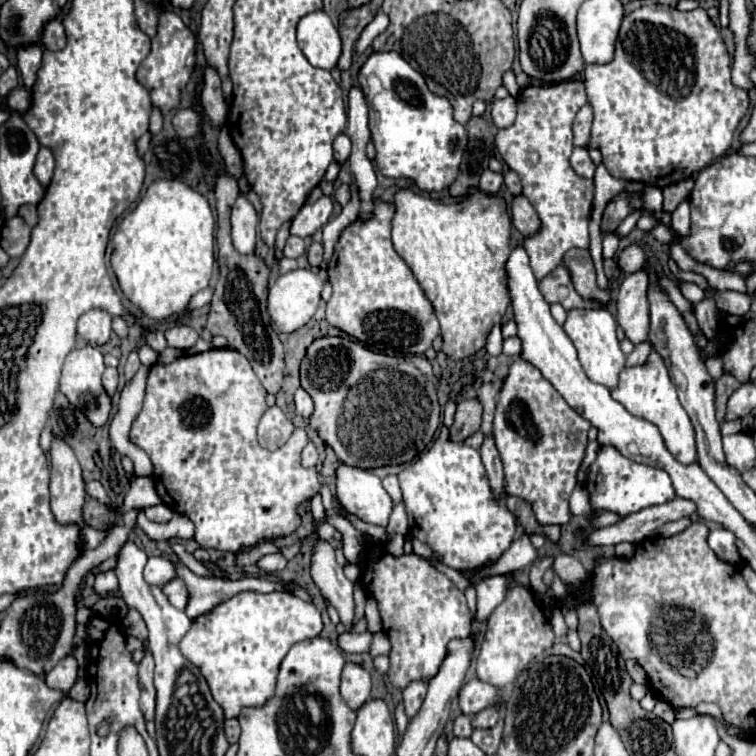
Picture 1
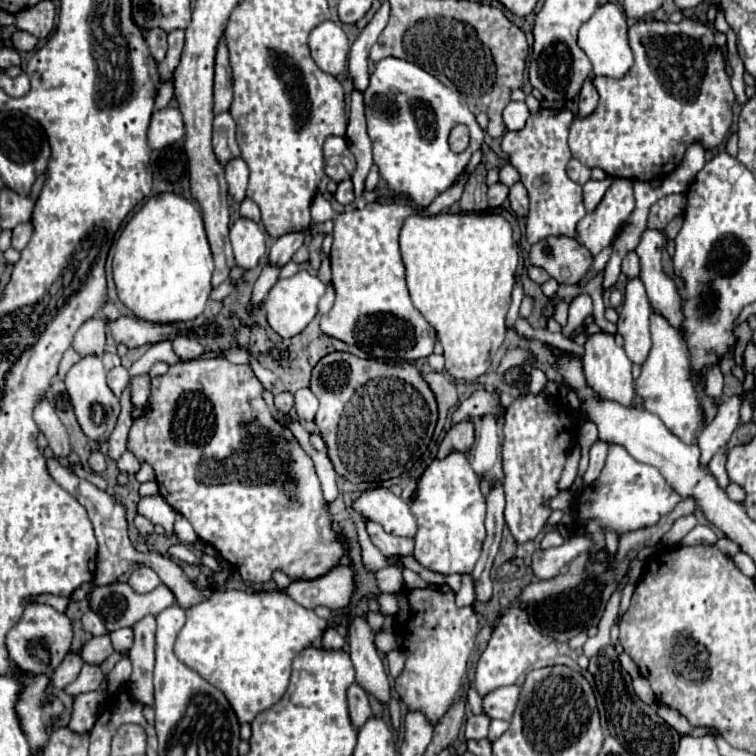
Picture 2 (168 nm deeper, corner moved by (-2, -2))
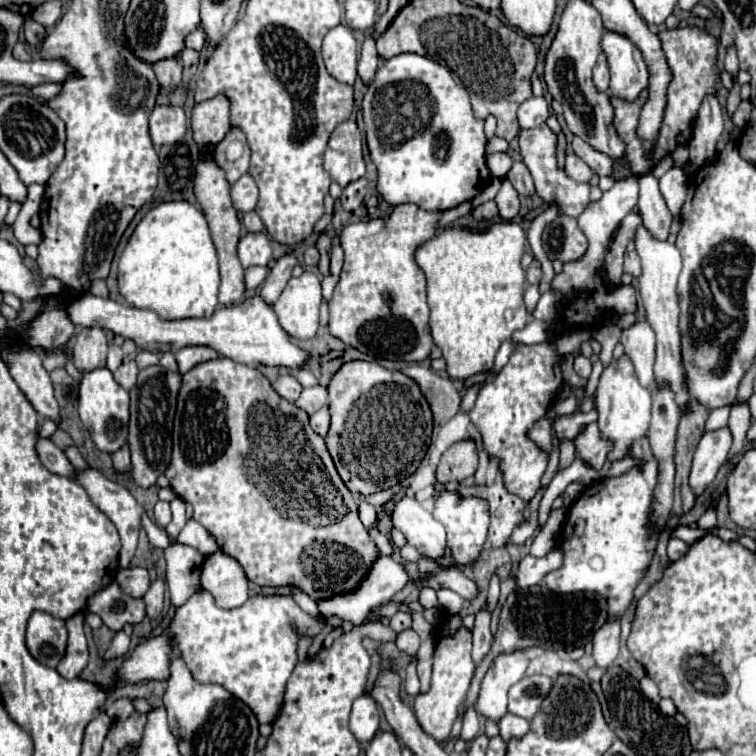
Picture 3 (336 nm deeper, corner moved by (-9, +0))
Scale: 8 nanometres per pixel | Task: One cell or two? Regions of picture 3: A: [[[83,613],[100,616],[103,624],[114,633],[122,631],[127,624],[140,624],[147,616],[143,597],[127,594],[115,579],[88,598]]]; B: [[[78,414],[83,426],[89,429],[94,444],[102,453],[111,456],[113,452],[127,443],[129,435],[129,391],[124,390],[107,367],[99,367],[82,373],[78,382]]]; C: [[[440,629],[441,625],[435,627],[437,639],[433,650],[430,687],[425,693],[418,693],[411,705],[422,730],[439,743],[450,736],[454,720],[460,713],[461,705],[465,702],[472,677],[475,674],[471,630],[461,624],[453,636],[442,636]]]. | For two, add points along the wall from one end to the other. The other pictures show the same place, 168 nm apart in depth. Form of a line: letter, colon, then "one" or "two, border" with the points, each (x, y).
A: one
B: one
C: one

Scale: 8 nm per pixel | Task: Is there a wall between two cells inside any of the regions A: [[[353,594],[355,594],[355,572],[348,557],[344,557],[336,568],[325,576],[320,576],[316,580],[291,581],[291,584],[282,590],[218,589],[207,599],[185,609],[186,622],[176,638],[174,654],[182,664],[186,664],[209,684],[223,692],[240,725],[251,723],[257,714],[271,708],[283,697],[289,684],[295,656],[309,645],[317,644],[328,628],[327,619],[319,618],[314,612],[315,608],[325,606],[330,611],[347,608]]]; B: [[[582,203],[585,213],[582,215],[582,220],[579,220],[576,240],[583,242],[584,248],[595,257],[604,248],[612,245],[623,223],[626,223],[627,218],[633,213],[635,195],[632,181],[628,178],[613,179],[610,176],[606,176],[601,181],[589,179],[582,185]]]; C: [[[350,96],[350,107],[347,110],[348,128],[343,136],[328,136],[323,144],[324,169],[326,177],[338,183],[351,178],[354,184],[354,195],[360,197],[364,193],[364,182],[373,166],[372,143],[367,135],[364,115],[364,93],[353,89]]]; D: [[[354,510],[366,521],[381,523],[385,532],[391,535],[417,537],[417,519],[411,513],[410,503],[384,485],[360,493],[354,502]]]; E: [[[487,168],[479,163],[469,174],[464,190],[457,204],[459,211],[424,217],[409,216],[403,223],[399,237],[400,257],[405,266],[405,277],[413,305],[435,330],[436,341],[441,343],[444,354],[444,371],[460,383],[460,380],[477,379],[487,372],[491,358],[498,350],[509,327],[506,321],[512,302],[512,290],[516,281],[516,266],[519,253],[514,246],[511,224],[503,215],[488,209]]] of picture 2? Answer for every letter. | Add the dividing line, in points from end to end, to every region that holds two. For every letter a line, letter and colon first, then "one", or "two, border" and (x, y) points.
A: two, border (282, 590), (297, 603), (313, 610)
B: two, border (613, 179), (598, 204), (593, 209), (585, 211)
C: two, border (345, 136), (355, 161), (354, 172), (351, 177)
D: one
E: two, border (459, 211), (474, 212), (489, 211)

